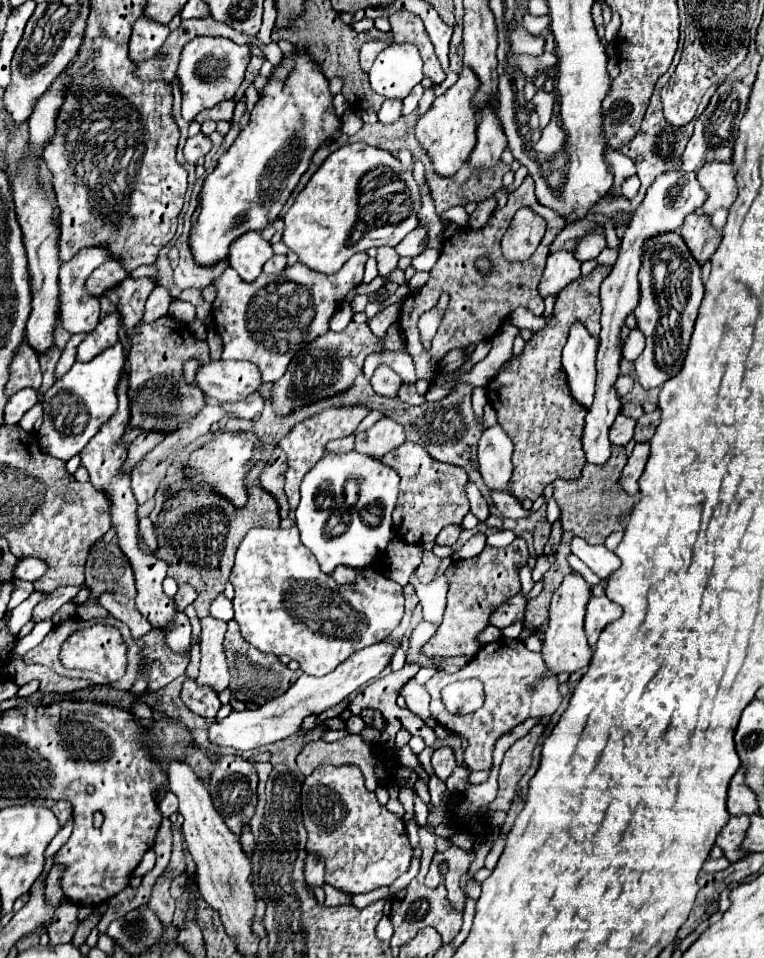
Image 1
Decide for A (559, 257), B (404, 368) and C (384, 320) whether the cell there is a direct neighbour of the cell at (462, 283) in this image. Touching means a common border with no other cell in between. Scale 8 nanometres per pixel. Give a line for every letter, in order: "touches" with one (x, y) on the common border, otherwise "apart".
A: touches (541, 277)
B: touches (412, 359)
C: touches (397, 312)

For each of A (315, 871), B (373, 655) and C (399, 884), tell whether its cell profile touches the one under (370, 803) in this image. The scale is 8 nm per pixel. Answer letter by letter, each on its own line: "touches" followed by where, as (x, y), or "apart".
A: touches (322, 863)
B: apart
C: touches (407, 870)

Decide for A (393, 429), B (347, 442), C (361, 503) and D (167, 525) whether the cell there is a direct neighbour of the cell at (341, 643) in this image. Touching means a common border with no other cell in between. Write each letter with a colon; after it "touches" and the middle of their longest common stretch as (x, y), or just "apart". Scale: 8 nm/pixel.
A: apart
B: apart
C: touches (310, 551)
D: touches (241, 541)

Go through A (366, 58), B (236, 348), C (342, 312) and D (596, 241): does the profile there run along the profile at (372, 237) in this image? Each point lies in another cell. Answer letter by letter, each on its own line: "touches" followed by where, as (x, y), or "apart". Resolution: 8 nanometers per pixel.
A: apart
B: touches (334, 272)
C: apart
D: apart

